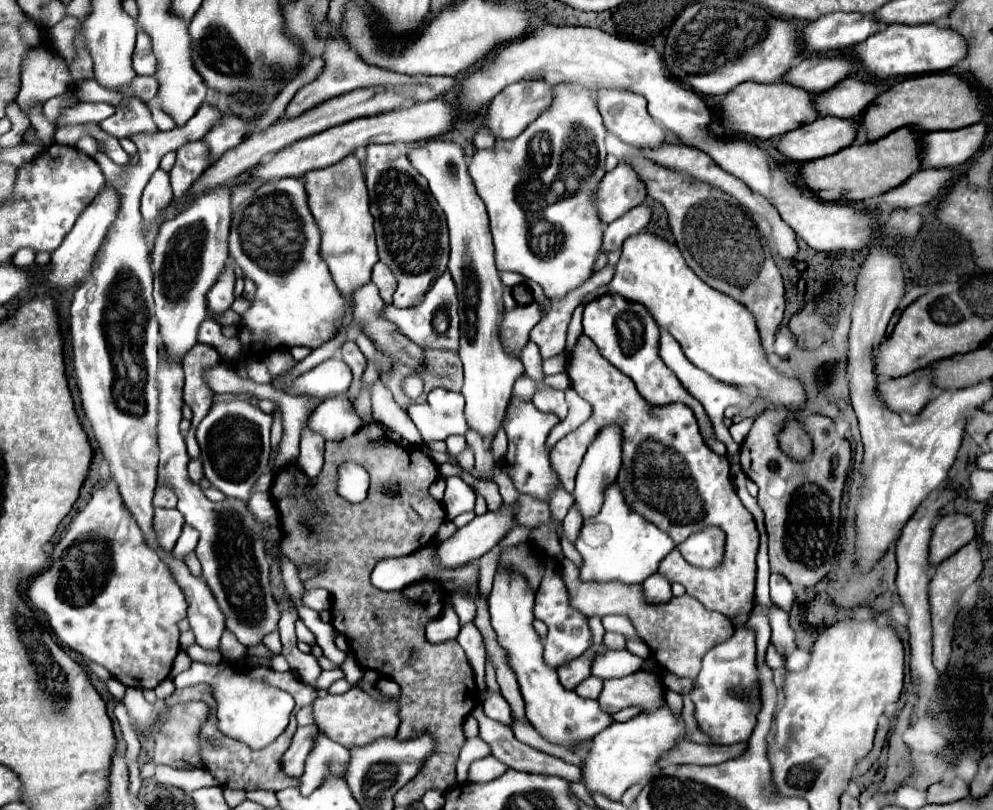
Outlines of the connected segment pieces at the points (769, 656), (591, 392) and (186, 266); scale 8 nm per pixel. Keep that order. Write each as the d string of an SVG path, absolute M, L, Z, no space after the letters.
M769 645L767 653L765 653L765 665L769 665L771 669L781 669L781 667L785 667L783 657L781 657L779 653L775 653L775 647L773 647L773 645Z
M585 335L579 337L571 353L567 373L571 387L579 393L579 397L591 403L593 413L583 425L567 433L551 449L551 467L555 469L561 485L573 493L575 475L589 443L599 429L617 421L623 427L623 465L617 475L617 483L625 503L655 523L661 531L667 531L675 545L705 527L719 527L725 531L725 563L719 563L713 569L701 569L689 565L681 553L673 549L673 553L661 561L659 573L671 583L681 583L687 589L687 595L701 601L709 611L719 611L727 617L747 615L753 609L759 533L753 515L743 507L733 489L727 457L713 453L705 445L693 411L683 403L651 407L637 393L633 381L615 369Z
M217 187L199 195L183 213L159 229L159 237L151 249L153 299L161 341L171 361L181 361L197 343L199 325L207 319L207 291L219 281L229 261L229 225L229 189Z

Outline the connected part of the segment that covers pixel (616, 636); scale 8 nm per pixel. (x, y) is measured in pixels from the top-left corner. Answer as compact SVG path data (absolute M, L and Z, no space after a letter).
M606 632L604 635L603 643L611 650L626 649L626 638L619 633Z

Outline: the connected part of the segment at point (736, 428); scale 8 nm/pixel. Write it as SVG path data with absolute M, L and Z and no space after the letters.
M747 417L747 419L743 419L741 423L731 425L731 427L729 427L729 433L731 433L733 441L738 444L743 443L747 433L749 433L749 429L751 429L751 425L753 425L753 417Z

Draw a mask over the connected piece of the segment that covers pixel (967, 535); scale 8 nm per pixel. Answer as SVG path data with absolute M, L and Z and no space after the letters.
M963 513L945 515L933 529L933 537L929 543L929 563L937 567L941 561L951 557L965 543L975 539L975 519Z

